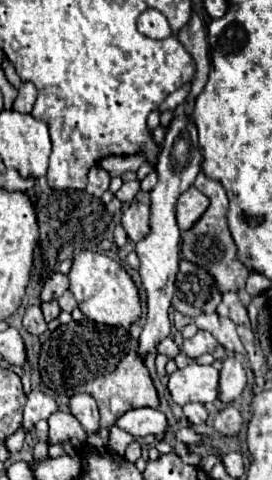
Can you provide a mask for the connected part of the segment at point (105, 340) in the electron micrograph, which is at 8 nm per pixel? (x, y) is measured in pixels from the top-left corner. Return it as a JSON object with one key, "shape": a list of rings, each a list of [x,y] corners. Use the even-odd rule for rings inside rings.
{"shape":[[[87,319],[59,325],[51,335],[49,355],[47,341],[41,345],[39,371],[45,387],[57,395],[71,397],[75,393],[89,393],[95,397],[101,413],[101,433],[89,439],[93,447],[105,447],[105,429],[115,425],[115,421],[125,411],[137,407],[159,407],[157,391],[149,377],[149,371],[137,357],[137,339],[133,339],[127,329],[99,325]]]}

